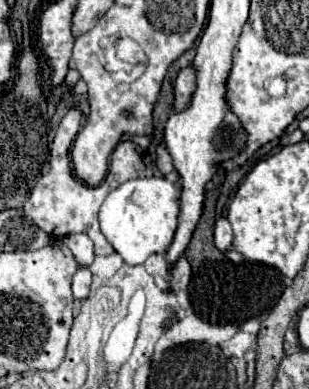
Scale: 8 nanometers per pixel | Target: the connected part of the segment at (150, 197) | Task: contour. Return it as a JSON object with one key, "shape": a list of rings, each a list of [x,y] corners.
{"shape":[[[164,177],[130,179],[104,199],[100,207],[100,229],[128,265],[142,265],[150,255],[166,253],[170,247],[178,225],[178,203],[180,187]]]}

